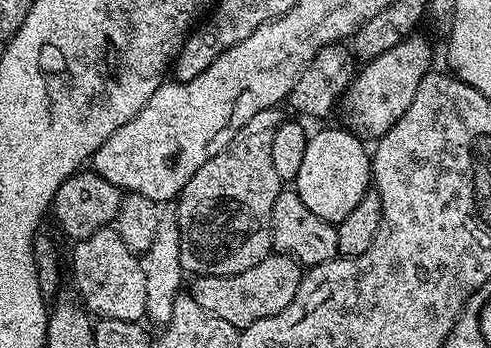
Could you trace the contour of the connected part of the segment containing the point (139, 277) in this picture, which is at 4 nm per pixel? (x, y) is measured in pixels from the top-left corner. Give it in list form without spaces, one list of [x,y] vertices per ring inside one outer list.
[[[107,227],[88,235],[77,242],[74,248],[74,281],[78,284],[77,296],[91,314],[99,318],[124,319],[141,322],[146,317],[148,294],[144,292],[144,271],[139,254],[128,251],[124,247],[124,239],[120,239],[117,228]]]

